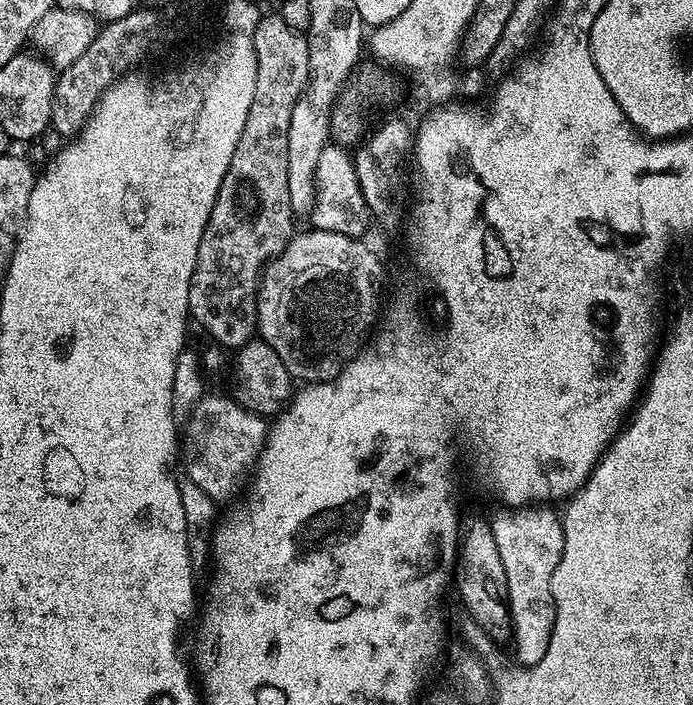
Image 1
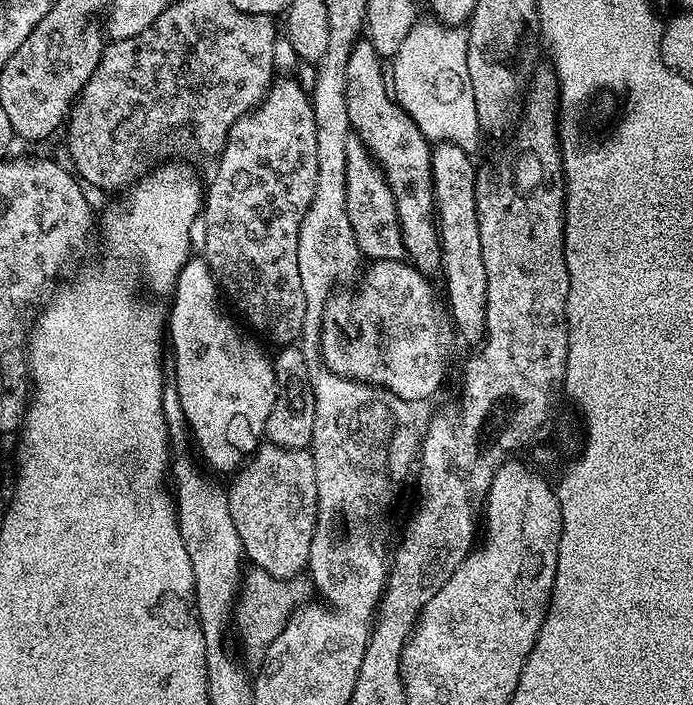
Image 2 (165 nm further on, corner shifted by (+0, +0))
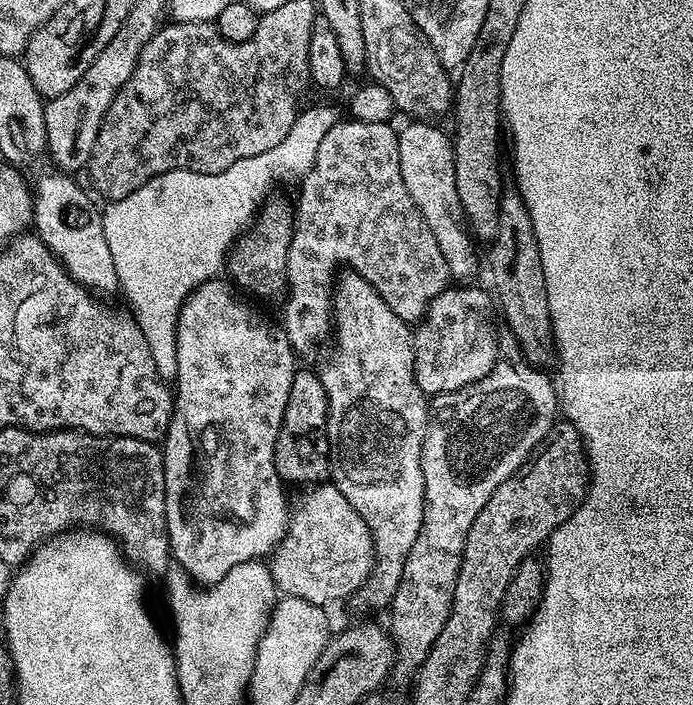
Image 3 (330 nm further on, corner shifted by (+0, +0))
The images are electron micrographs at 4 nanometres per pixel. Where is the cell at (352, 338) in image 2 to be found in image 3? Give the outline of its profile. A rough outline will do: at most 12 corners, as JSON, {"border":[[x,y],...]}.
{"border":[[449,286],[415,329],[429,397],[496,365],[493,297]]}

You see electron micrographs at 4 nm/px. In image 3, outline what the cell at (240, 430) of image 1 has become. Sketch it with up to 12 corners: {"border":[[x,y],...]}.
{"border":[[331,482],[295,501],[270,554],[285,597],[359,593],[376,547]]}

